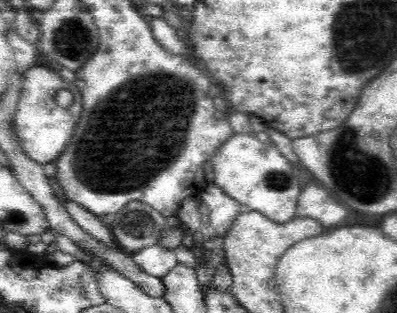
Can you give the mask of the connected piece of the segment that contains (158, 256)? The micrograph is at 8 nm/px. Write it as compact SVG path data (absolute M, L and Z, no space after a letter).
M160 242L149 248L144 248L141 252L132 254L132 259L138 268L146 271L146 274L161 279L179 263L174 250L163 248Z

